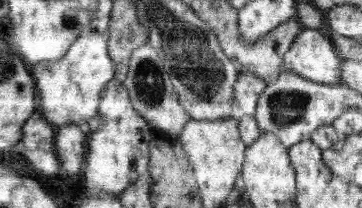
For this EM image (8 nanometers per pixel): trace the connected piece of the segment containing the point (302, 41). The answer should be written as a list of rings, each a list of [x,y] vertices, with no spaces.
[[[304,27],[285,55],[282,71],[295,71],[309,81],[333,88],[345,85],[342,80],[342,63],[328,35]]]

